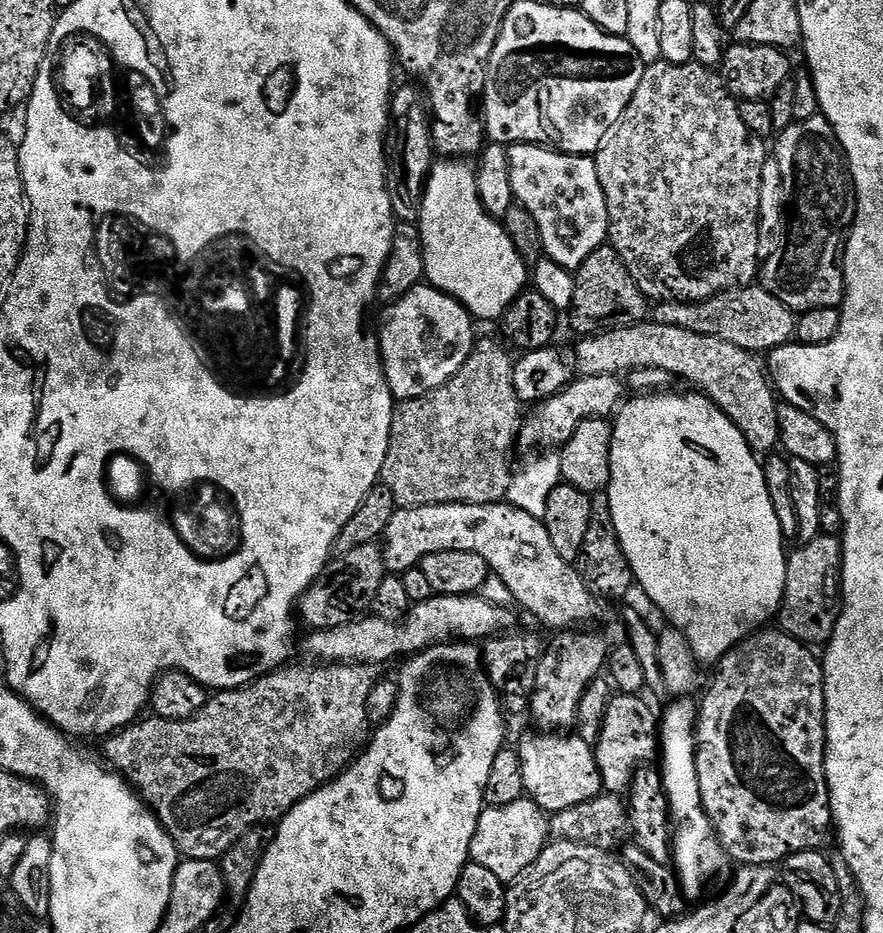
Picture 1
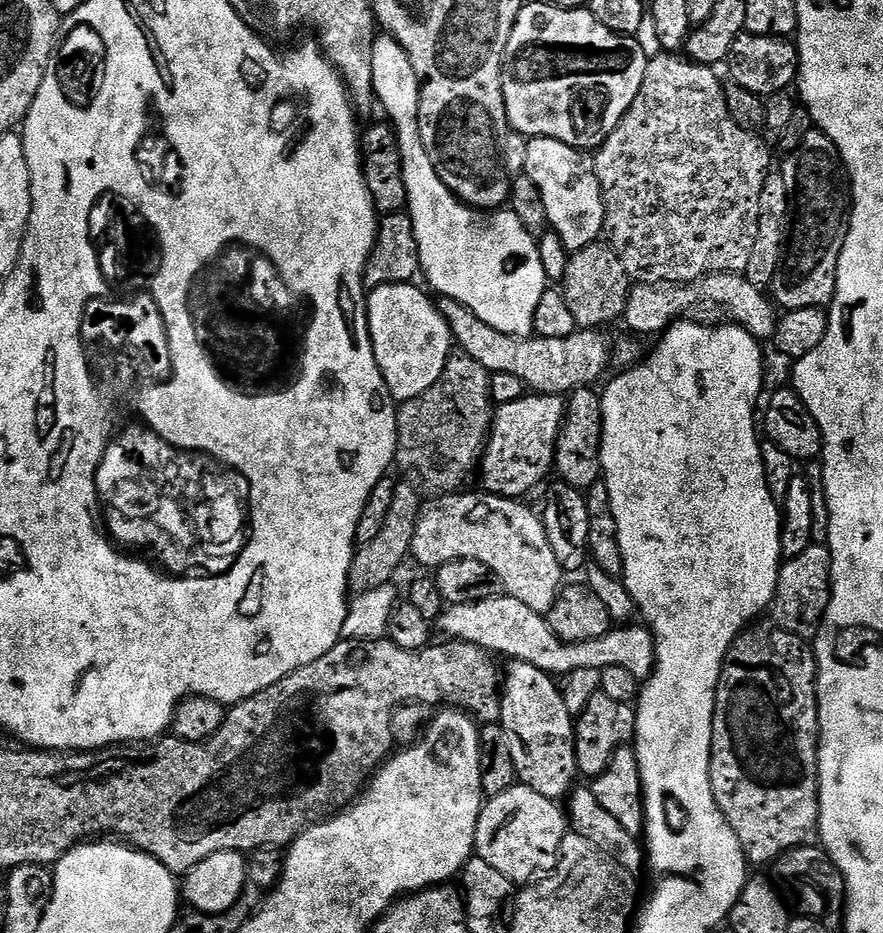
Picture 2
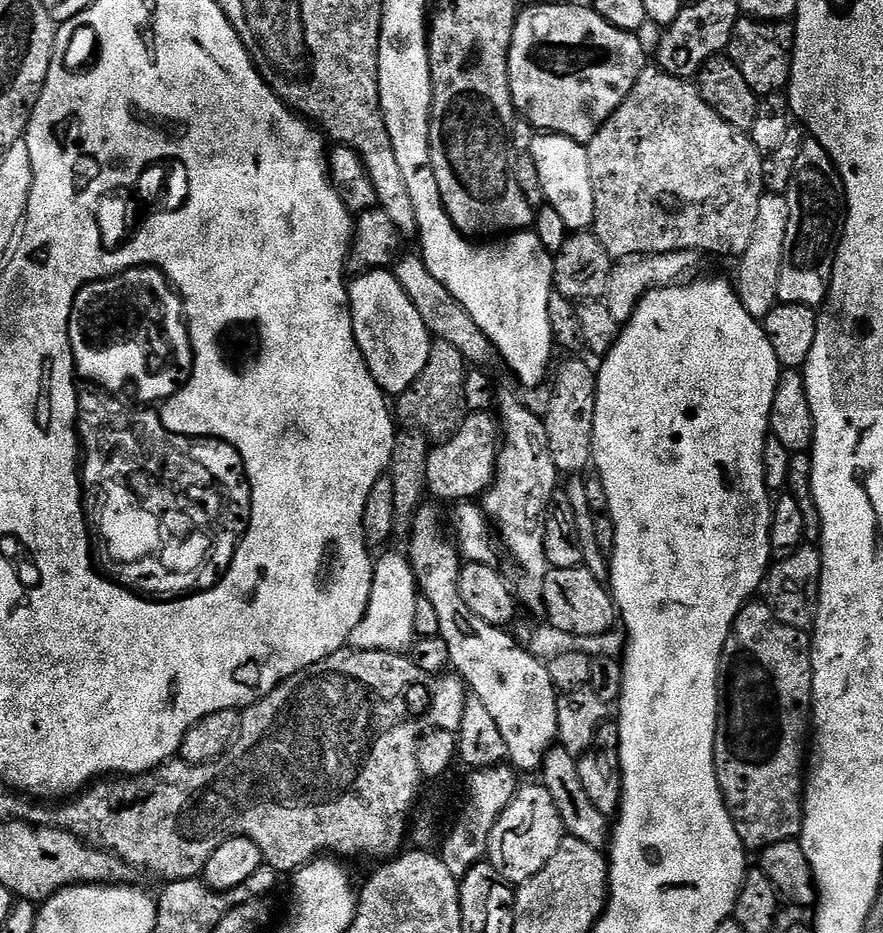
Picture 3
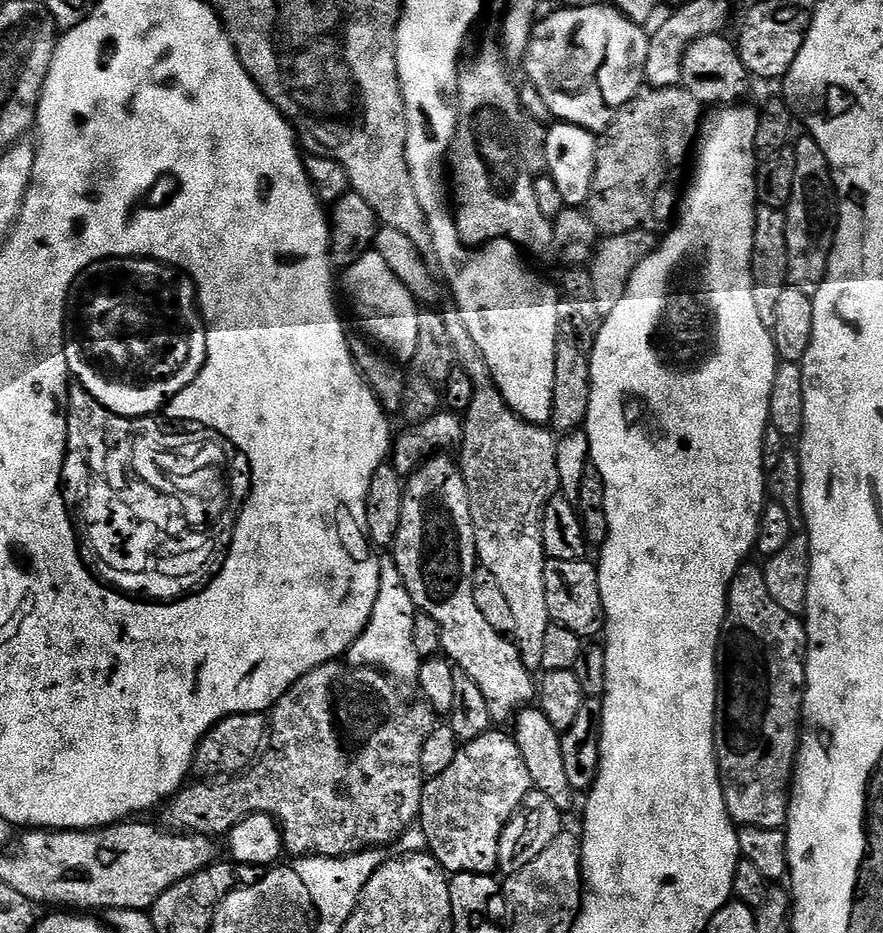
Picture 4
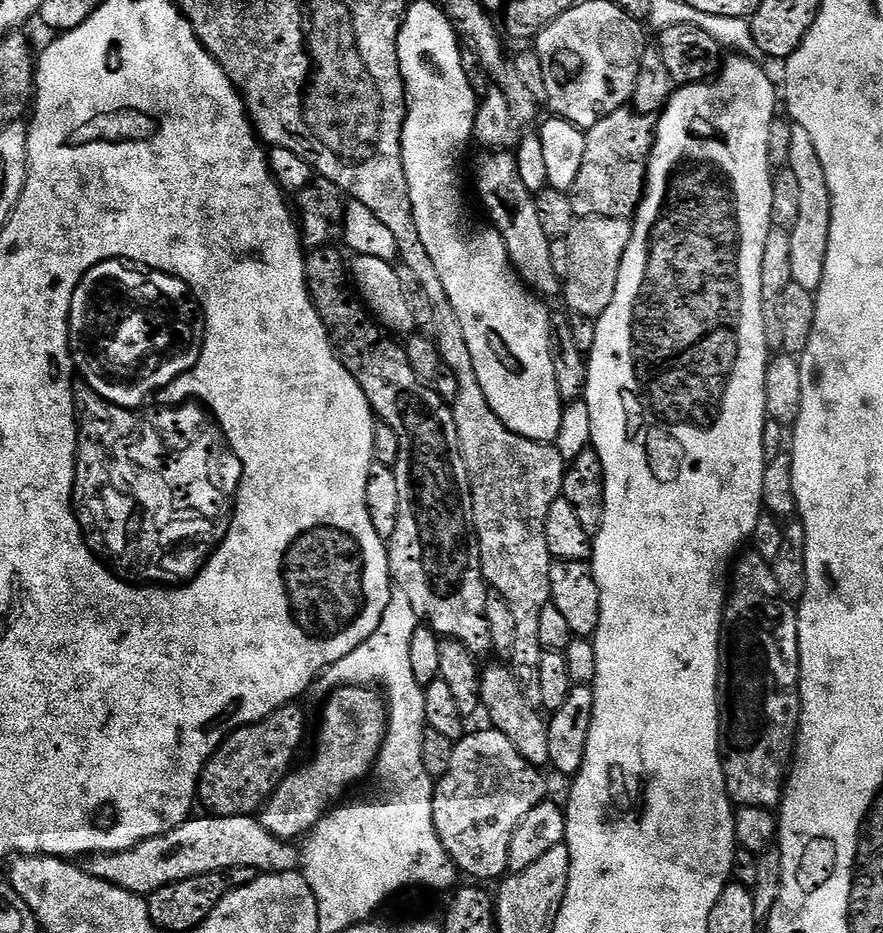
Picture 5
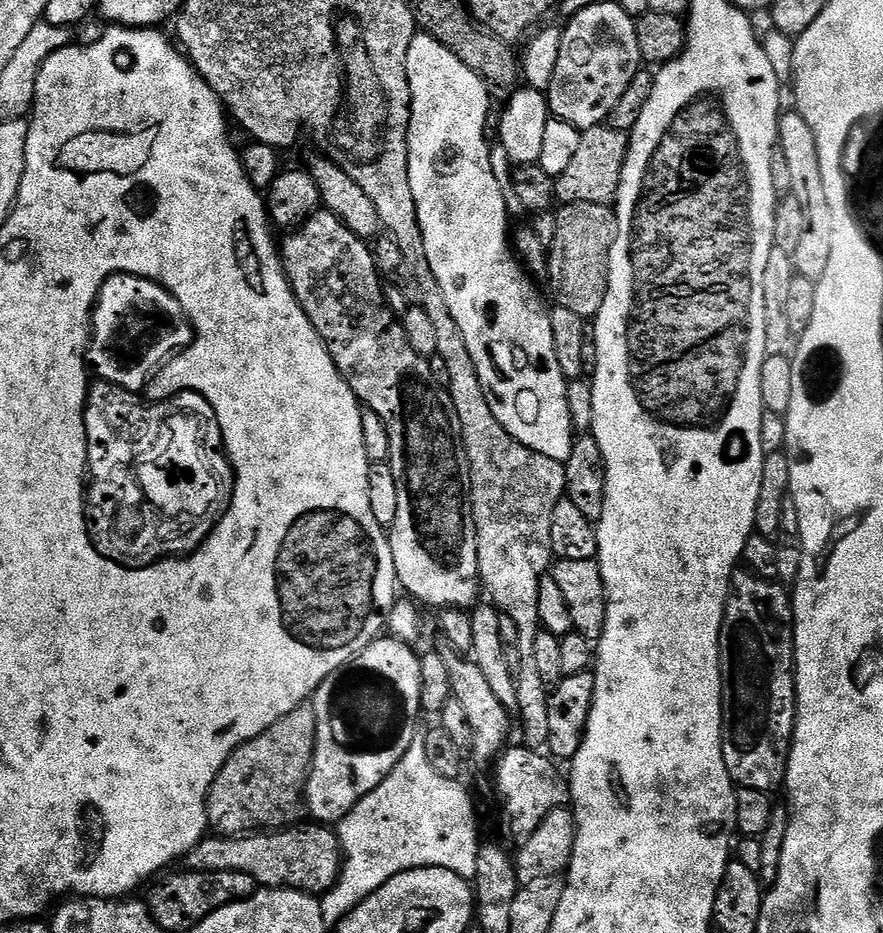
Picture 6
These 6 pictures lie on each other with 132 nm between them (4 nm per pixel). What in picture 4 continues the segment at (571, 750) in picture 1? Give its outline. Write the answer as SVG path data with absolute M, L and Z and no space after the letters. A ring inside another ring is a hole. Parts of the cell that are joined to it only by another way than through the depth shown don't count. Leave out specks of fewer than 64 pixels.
M433 454L420 465L420 468L412 476L407 477L404 485L404 497L402 498L402 522L398 526L398 534L396 535L396 543L394 545L394 557L398 570L401 571L402 579L406 589L410 592L410 598L413 599L419 611L430 614L430 618L434 618L434 622L438 622L438 626L442 630L442 652L447 659L451 660L453 665L459 671L465 672L478 686L478 690L482 690L482 694L486 694L486 706L490 706L490 714L493 721L497 725L504 726L504 723L511 721L521 710L529 707L537 699L538 684L534 679L533 673L529 672L527 666L522 662L519 650L516 649L515 643L507 635L501 634L494 630L494 626L490 626L490 622L486 622L478 605L474 603L474 574L478 567L476 559L476 539L474 538L474 526L472 525L472 515L470 514L470 494L466 490L466 482L464 476L460 472L459 463L455 459L452 460L448 454Z

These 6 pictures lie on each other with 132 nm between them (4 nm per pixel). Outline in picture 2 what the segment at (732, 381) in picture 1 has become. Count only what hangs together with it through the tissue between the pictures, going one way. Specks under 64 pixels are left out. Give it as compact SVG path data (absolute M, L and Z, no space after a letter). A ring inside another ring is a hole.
M440 296L435 306L442 318L446 318L455 347L463 355L474 358L489 374L497 372L518 378L529 393L567 397L575 388L593 387L595 380L609 371L610 344L600 337L599 331L577 330L570 338L542 338L535 334L517 338L494 330L494 326L486 326L465 304L449 297Z

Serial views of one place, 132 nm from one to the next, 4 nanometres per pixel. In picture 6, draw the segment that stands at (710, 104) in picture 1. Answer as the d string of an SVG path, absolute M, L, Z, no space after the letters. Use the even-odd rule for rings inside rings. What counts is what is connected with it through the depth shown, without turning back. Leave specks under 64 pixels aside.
M607 123L583 129L574 159L560 176L555 177L556 200L560 204L594 202L611 205L618 194L624 159L628 157L628 138L629 133L614 130Z

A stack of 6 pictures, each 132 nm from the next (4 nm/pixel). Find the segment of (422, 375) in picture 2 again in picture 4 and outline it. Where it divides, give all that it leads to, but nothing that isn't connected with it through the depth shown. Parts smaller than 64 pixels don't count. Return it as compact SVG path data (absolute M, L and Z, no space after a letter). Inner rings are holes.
M374 250L368 252L362 258L358 258L358 262L343 269L342 276L348 304L352 307L353 314L360 319L361 326L369 332L367 335L389 357L400 362L415 361L418 350L418 314L421 309L410 294L410 290L406 290L406 286L402 286L398 278L394 278L394 270L386 266L382 254Z

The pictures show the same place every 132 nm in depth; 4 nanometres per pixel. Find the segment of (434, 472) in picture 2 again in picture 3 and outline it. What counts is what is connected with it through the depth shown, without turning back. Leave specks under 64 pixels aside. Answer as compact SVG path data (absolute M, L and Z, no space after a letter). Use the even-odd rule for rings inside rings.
M433 339L430 358L426 358L426 370L422 370L416 381L395 401L395 415L401 421L408 420L404 422L420 429L433 441L443 441L457 432L469 413L466 406L466 374L469 370L462 354L458 354L458 350L450 346L450 342Z

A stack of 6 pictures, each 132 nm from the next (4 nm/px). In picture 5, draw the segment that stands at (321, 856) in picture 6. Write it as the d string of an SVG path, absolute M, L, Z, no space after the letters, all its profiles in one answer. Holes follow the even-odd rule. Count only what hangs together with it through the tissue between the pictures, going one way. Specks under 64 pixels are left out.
M203 815L189 818L174 830L144 840L130 850L93 855L92 875L147 898L162 886L211 872L230 874L236 868L250 868L260 874L297 871L297 845L270 834L255 815Z

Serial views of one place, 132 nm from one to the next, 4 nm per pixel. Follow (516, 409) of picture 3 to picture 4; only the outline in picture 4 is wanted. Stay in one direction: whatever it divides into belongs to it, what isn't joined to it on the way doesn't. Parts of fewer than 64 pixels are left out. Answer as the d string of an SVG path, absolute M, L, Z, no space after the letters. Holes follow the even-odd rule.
M451 298L441 299L438 311L444 317L446 330L450 333L450 342L454 345L454 358L458 367L466 370L466 374L470 374L470 382L474 382L474 402L470 402L470 410L462 416L464 441L458 452L458 463L466 482L466 490L470 494L476 559L479 567L490 570L490 574L494 574L494 578L498 581L498 586L502 589L502 595L506 598L514 617L511 639L529 672L536 674L542 669L542 650L546 650L546 630L552 625L550 610L546 610L546 578L544 577L546 557L542 522L544 508L560 492L556 457L557 437L547 427L530 424L527 420L523 420L508 405L506 398L502 398L490 374L490 366L486 366L482 358L482 350L478 350L474 338L470 338L470 330L466 330L466 322L462 322L462 314L456 308L456 301Z

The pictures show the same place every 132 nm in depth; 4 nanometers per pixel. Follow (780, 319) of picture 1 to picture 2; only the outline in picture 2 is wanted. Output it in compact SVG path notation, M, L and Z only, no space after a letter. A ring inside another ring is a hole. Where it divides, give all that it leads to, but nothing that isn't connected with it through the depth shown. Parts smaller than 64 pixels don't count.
M719 272L704 276L689 284L641 284L629 291L622 317L629 333L637 337L659 337L670 324L678 320L692 320L696 324L736 324L764 342L771 337L778 319L773 301L761 289L750 286L743 274Z

